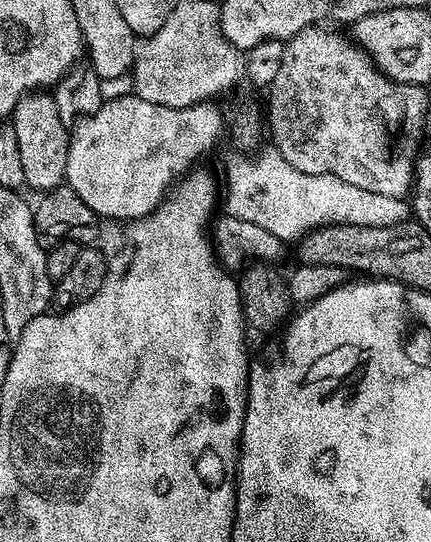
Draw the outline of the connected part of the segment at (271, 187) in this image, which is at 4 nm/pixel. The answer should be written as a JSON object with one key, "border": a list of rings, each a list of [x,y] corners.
{"border":[[[224,107],[218,109],[218,114],[220,115],[220,119],[222,121],[223,126],[223,135],[219,138],[218,147],[219,150],[222,149],[222,159],[224,161],[224,167],[226,169],[226,179],[228,183],[228,189],[224,191],[224,201],[226,197],[226,207],[228,210],[227,214],[235,220],[238,219],[244,222],[245,226],[253,227],[257,229],[259,232],[264,232],[268,234],[272,234],[273,237],[280,238],[284,243],[290,243],[290,240],[293,241],[299,240],[304,237],[311,231],[324,228],[332,225],[340,225],[340,226],[354,226],[359,229],[365,229],[365,227],[372,227],[374,229],[388,229],[390,227],[396,226],[402,219],[406,218],[407,215],[410,215],[409,208],[407,204],[401,199],[390,196],[380,196],[376,195],[374,192],[365,191],[365,189],[360,187],[355,187],[350,183],[345,183],[338,176],[333,173],[304,173],[302,171],[297,171],[296,167],[293,167],[286,159],[284,159],[283,155],[280,154],[280,151],[277,147],[273,145],[273,142],[260,139],[258,133],[263,132],[264,125],[258,121],[260,117],[260,113],[256,109],[225,109]]]}

